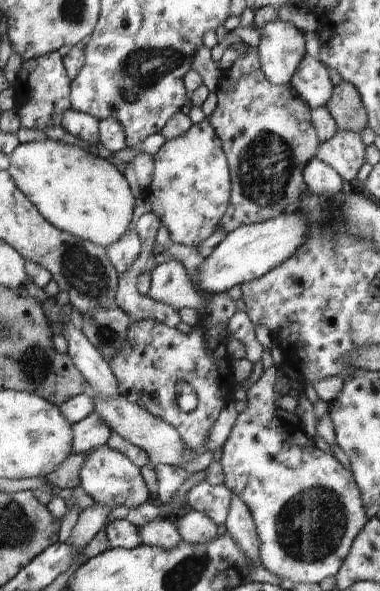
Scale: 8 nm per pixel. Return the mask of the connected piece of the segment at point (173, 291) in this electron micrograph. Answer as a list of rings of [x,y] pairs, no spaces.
[[[172,260],[157,265],[151,272],[151,284],[147,295],[157,302],[168,304],[175,310],[207,309],[207,297],[198,293],[182,262]]]

